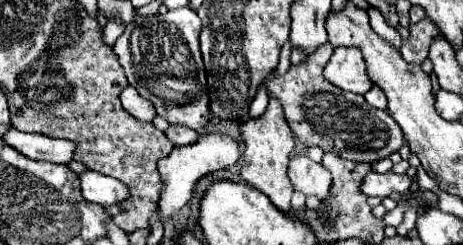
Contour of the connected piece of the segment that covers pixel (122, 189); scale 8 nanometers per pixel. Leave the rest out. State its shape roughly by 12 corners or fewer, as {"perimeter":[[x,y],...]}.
{"perimeter":[[79,174],[83,198],[113,206],[129,198],[117,178]]}

